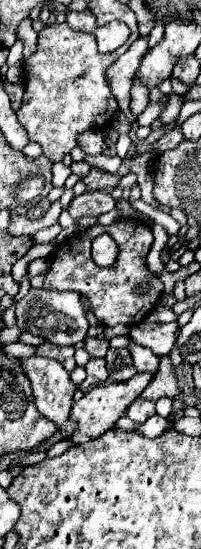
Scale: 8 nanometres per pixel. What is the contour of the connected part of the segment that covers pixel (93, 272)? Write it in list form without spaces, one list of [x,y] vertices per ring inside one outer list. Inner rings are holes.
[[[116,221],[108,227],[94,225],[86,233],[82,233],[78,239],[60,245],[52,255],[50,271],[44,279],[44,289],[56,289],[56,291],[78,291],[86,295],[92,303],[92,311],[96,319],[103,326],[113,327],[118,324],[135,325],[140,323],[150,313],[159,301],[162,293],[162,281],[152,277],[150,269],[146,267],[146,255],[152,245],[152,231],[148,225],[140,221]],[[108,233],[120,253],[112,267],[98,267],[90,257],[90,243],[96,235]],[[148,287],[146,293],[138,293],[138,289]]]

